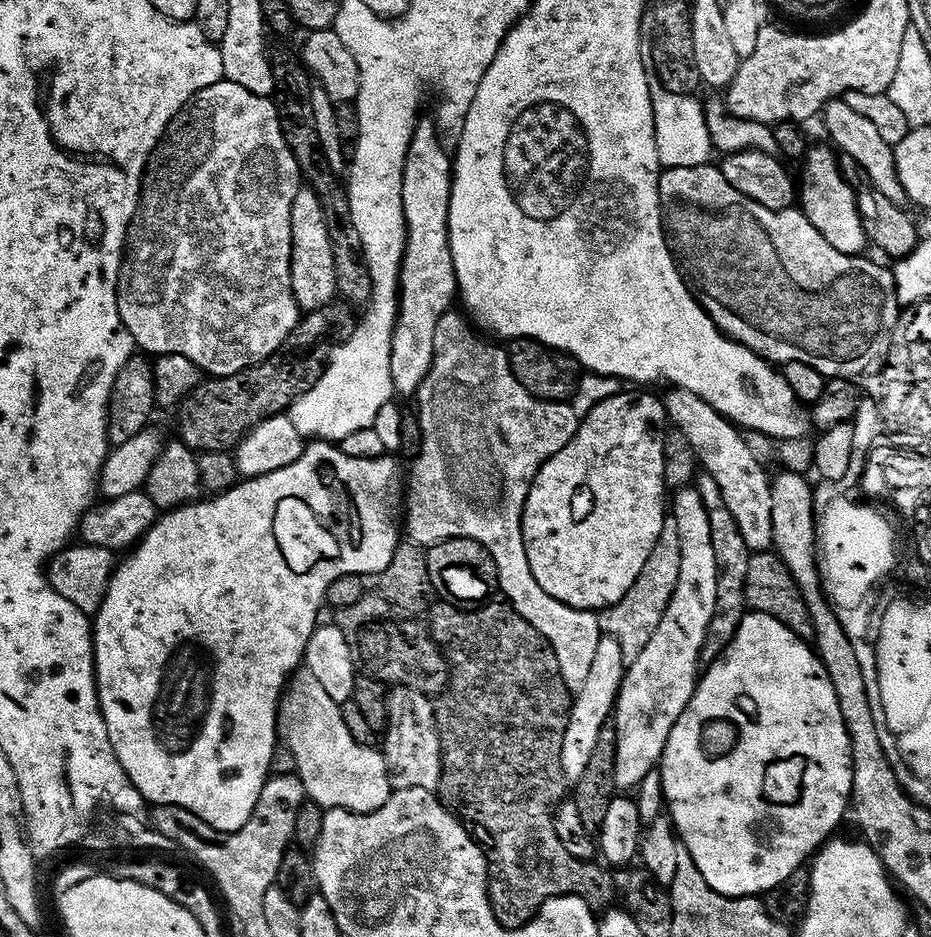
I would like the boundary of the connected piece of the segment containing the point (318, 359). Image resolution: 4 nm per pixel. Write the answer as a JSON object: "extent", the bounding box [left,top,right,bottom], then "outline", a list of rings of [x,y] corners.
{"extent":[178,302,358,454],"outline":[[[336,302],[320,312],[309,312],[292,333],[292,339],[286,345],[287,351],[283,354],[249,372],[214,378],[203,383],[184,400],[179,409],[178,436],[182,443],[196,454],[231,453],[240,447],[240,441],[252,429],[275,416],[285,415],[292,409],[294,402],[298,402],[298,398],[318,386],[336,352],[345,348],[356,336],[358,316],[356,318],[351,311],[355,312],[351,307]]]}

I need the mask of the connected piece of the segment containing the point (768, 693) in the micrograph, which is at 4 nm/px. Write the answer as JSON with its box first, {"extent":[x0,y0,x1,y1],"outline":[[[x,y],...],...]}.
{"extent":[659,611,856,900],"outline":[[[749,611],[728,651],[707,671],[703,673],[693,700],[675,726],[665,747],[659,771],[664,782],[666,808],[669,813],[672,811],[670,819],[683,847],[690,850],[694,866],[698,866],[702,878],[706,878],[706,882],[715,892],[731,896],[733,900],[760,898],[765,895],[763,892],[772,892],[775,888],[782,887],[804,863],[807,865],[824,845],[837,835],[836,827],[843,822],[844,815],[847,812],[849,815],[856,786],[852,739],[842,718],[842,706],[838,702],[834,682],[819,655],[814,651],[813,645],[801,636],[795,636],[790,629],[782,626],[782,622],[778,622],[772,616]]]}

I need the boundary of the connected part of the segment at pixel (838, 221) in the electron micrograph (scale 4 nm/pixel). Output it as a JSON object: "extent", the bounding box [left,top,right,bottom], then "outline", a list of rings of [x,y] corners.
{"extent":[802,147,870,258],"outline":[[[813,147],[809,151],[808,159],[803,161],[802,204],[804,200],[804,205],[802,205],[802,211],[804,218],[810,221],[814,230],[818,230],[818,234],[822,234],[822,237],[826,238],[834,249],[846,256],[860,258],[865,255],[864,247],[867,249],[870,241],[860,217],[860,207],[856,201],[857,191],[850,180],[848,184],[847,178],[840,173],[840,164],[836,161],[837,153],[831,147],[828,148]]]}

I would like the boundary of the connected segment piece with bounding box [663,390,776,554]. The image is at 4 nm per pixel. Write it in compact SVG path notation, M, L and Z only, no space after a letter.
M679 390L669 393L669 396L663 397L663 402L671 427L686 434L690 446L694 446L694 454L700 460L701 469L718 482L726 506L730 508L749 550L753 554L771 553L776 543L772 480L760 465L755 450L744 441L745 433L718 414L712 406L702 402L702 398Z

